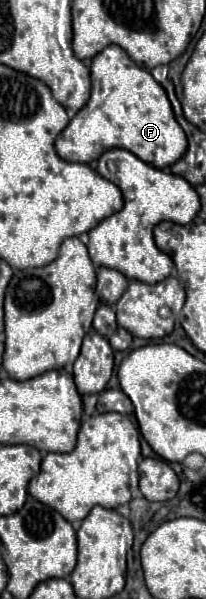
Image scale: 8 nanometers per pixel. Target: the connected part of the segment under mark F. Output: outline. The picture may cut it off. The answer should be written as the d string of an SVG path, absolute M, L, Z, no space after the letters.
M110 45L92 59L92 95L68 127L56 137L56 151L66 161L90 163L106 149L120 147L148 165L164 169L186 151L186 135L174 119L172 105L150 71L138 67L122 47Z

